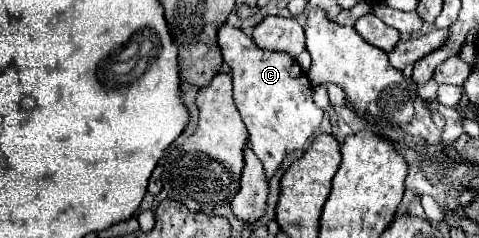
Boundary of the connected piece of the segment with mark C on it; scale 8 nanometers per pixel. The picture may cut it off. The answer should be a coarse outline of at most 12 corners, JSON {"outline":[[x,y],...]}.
{"outline":[[224,23],[234,105],[272,179],[320,127],[288,53]]}

